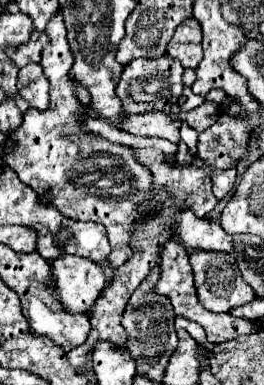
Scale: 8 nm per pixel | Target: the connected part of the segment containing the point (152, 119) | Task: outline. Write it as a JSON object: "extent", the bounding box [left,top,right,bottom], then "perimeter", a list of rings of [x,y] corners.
{"extent":[120,111,180,143],"perimeter":[[[152,111],[144,115],[126,115],[120,123],[120,129],[132,133],[132,135],[144,135],[144,137],[162,137],[172,143],[180,143],[180,121],[170,119],[164,113]]]}

